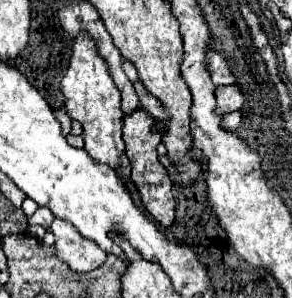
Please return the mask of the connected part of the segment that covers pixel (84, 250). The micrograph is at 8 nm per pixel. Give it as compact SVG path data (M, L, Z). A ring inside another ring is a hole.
M55 218L51 224L51 232L55 234L55 252L57 256L69 264L75 272L91 272L93 268L105 262L105 250L101 250L93 240L81 238L69 222Z

